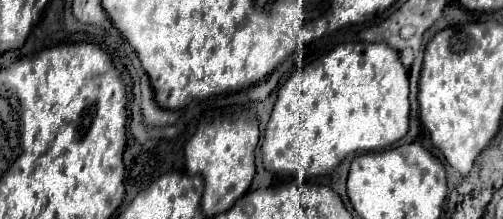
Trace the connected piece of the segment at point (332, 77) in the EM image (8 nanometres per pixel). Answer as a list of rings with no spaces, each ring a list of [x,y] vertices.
[[[384,42],[340,44],[326,56],[297,69],[278,90],[278,100],[264,130],[262,162],[273,174],[273,185],[281,185],[282,177],[305,181],[312,176],[330,174],[356,150],[382,150],[404,138],[410,112],[408,94],[408,70],[402,66],[398,52]]]

